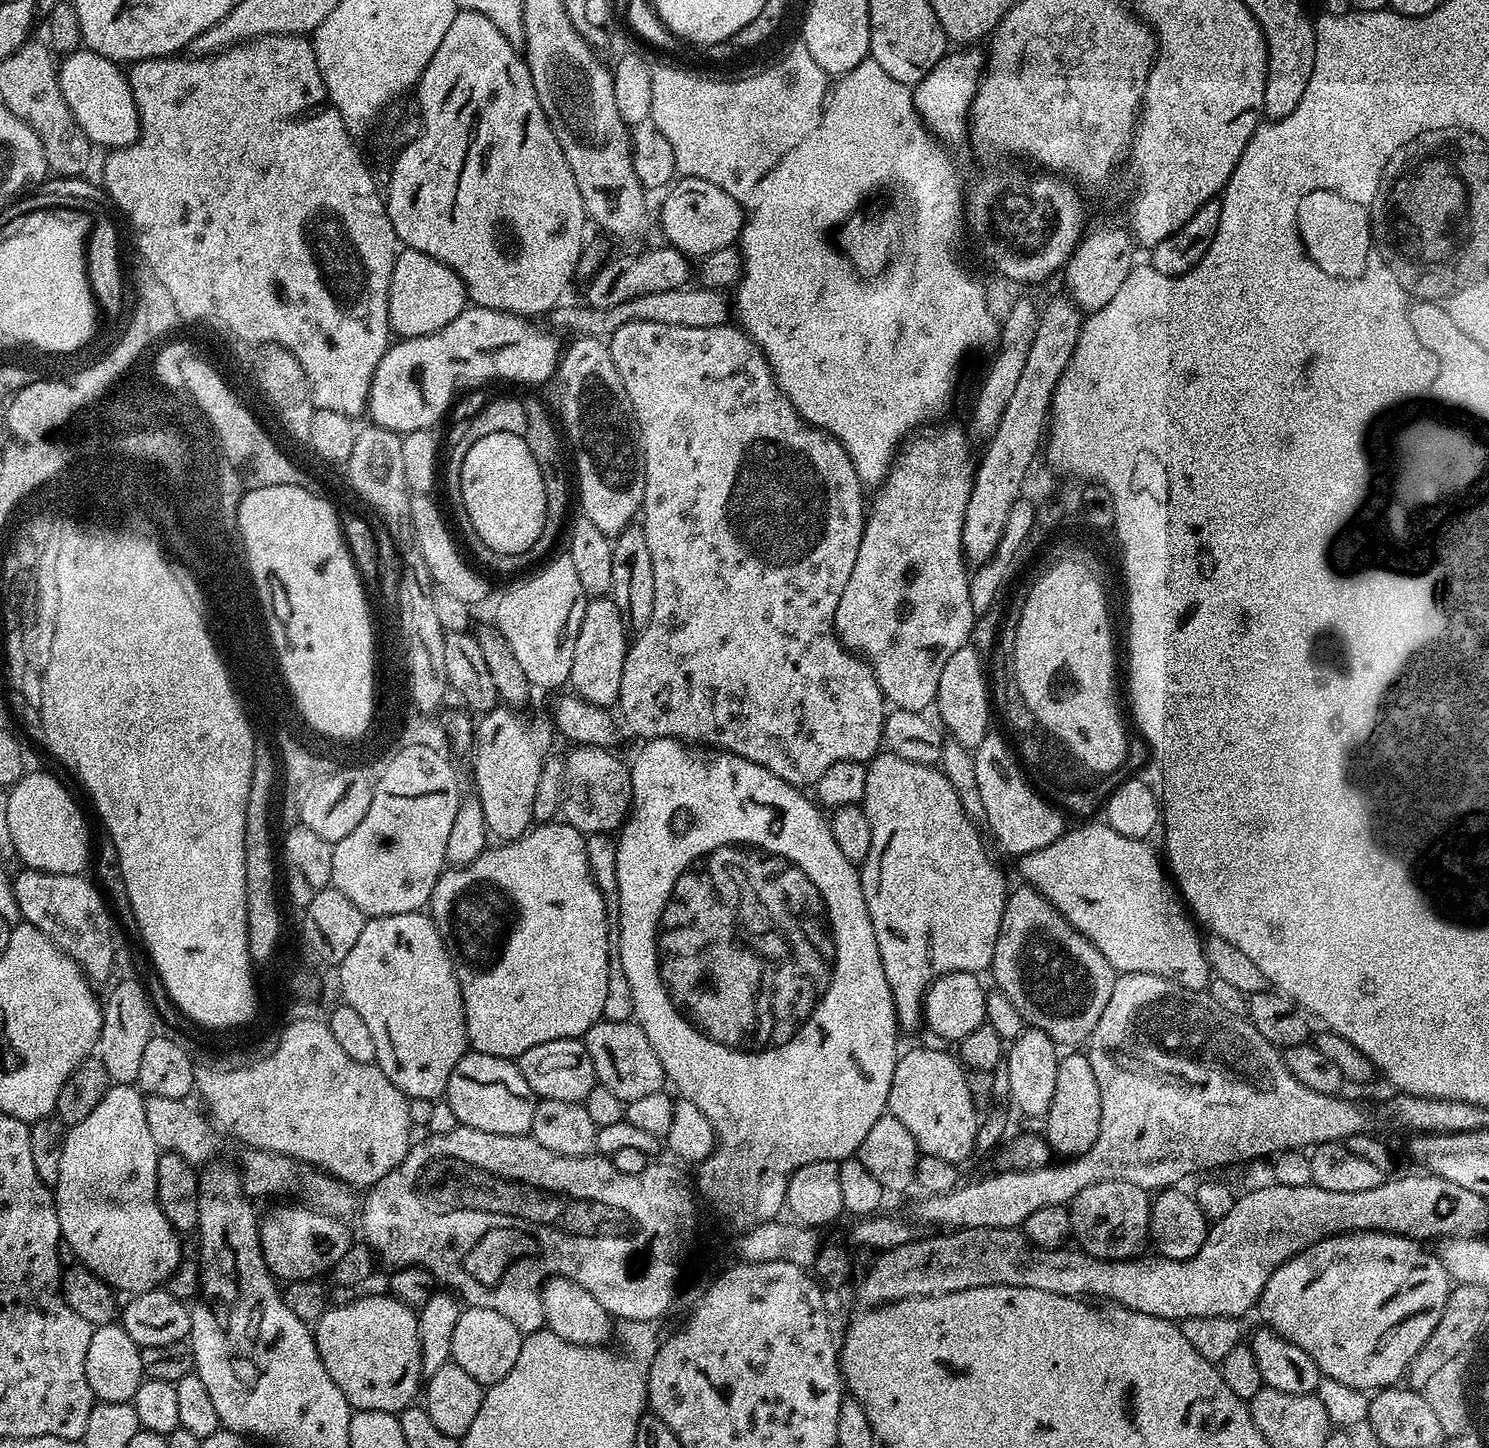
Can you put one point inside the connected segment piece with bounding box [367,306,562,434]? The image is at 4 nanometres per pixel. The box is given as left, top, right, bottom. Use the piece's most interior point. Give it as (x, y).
(414, 383)

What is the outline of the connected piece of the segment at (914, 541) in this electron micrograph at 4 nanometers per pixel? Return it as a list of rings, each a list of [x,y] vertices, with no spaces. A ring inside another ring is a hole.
[[[948,424],[945,428],[932,428],[933,426],[921,426],[911,433],[899,445],[898,451],[892,457],[892,467],[888,469],[888,475],[884,477],[883,484],[875,489],[876,497],[871,497],[870,507],[866,512],[864,521],[864,533],[862,534],[862,546],[858,546],[858,558],[854,561],[854,570],[850,574],[850,582],[846,582],[846,590],[838,598],[838,610],[834,614],[834,626],[836,636],[841,644],[850,652],[865,657],[871,664],[874,674],[878,678],[878,686],[884,692],[885,701],[889,705],[910,710],[911,712],[924,712],[931,709],[936,702],[938,694],[938,678],[946,662],[950,662],[950,654],[955,654],[959,648],[965,647],[972,636],[972,623],[978,620],[977,613],[970,606],[970,568],[964,559],[964,547],[962,546],[962,522],[966,518],[966,502],[970,502],[972,490],[972,478],[974,475],[974,456],[972,460],[972,448],[969,437],[960,428]]]

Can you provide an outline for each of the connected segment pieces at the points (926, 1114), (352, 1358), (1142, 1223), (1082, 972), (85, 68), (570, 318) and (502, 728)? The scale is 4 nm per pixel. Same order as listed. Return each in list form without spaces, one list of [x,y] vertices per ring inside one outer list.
[[[912,1048],[901,1055],[894,1066],[894,1078],[890,1082],[887,1111],[914,1137],[916,1147],[925,1156],[946,1158],[946,1162],[959,1165],[973,1155],[978,1113],[971,1101],[969,1087],[966,1086],[966,1069],[955,1055],[940,1048]]]
[[[391,1294],[385,1296],[364,1296],[361,1295],[354,1302],[349,1304],[342,1303],[335,1306],[330,1306],[322,1314],[322,1318],[317,1320],[314,1325],[314,1335],[316,1338],[316,1349],[322,1358],[322,1366],[326,1366],[326,1370],[330,1374],[330,1378],[334,1378],[334,1386],[338,1386],[338,1390],[342,1390],[348,1399],[350,1405],[358,1412],[391,1412],[398,1414],[403,1408],[409,1407],[413,1403],[412,1400],[421,1395],[422,1392],[422,1377],[424,1371],[422,1370],[422,1358],[420,1357],[420,1343],[418,1342],[418,1318],[414,1311],[413,1305],[403,1304],[401,1300],[397,1300]]]
[[[1113,1180],[1094,1182],[1090,1186],[1086,1186],[1086,1190],[1082,1190],[1082,1194],[1078,1194],[1072,1199],[1068,1213],[1072,1223],[1072,1236],[1080,1243],[1077,1245],[1088,1255],[1096,1256],[1099,1260],[1126,1260],[1135,1257],[1141,1251],[1139,1248],[1144,1243],[1146,1245],[1149,1243],[1148,1223],[1152,1213],[1150,1196],[1145,1189],[1134,1186],[1130,1182],[1114,1182]]]
[[[1031,886],[1019,887],[1020,888],[1013,887],[1011,891],[1009,891],[1008,901],[1004,903],[1002,926],[998,930],[998,942],[994,942],[994,958],[992,959],[990,976],[996,979],[995,987],[999,992],[1006,994],[1006,998],[1010,998],[1014,1010],[1018,1010],[1018,1014],[1022,1014],[1022,1018],[1027,1027],[1042,1030],[1051,1040],[1055,1040],[1057,1045],[1060,1046],[1083,1045],[1092,1039],[1094,1026],[1098,1026],[1098,1018],[1102,1018],[1102,1010],[1106,1010],[1106,1002],[1110,1002],[1110,994],[1114,990],[1114,982],[1116,981],[1118,973],[1115,968],[1110,966],[1110,962],[1106,962],[1106,954],[1102,954],[1102,950],[1098,950],[1098,946],[1094,946],[1094,942],[1090,942],[1090,938],[1083,936],[1038,889]]]
[[[83,46],[65,55],[58,64],[60,89],[86,138],[104,150],[125,148],[140,137],[140,115],[125,69],[117,61]]]
[[[685,286],[674,290],[658,290],[618,302],[618,306],[609,308],[590,308],[587,303],[561,303],[547,313],[546,324],[557,333],[569,332],[569,337],[611,338],[626,322],[662,322],[666,326],[690,326],[691,328],[709,328],[727,324],[730,320],[730,300],[723,291],[703,286]]]
[[[499,706],[483,713],[474,728],[475,747],[470,756],[472,776],[476,779],[474,794],[480,800],[489,833],[500,842],[517,840],[533,827],[535,790],[546,755],[544,744],[554,737],[547,715],[531,720],[519,714],[515,707]]]

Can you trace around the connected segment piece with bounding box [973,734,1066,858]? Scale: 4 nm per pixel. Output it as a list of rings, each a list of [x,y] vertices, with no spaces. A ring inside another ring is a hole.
[[[989,734],[982,738],[982,742],[974,750],[974,769],[977,774],[979,793],[982,796],[982,803],[988,815],[987,827],[992,827],[992,832],[996,835],[996,840],[1009,852],[1013,858],[1019,858],[1030,854],[1034,850],[1042,850],[1042,846],[1050,846],[1066,831],[1065,817],[1033,785],[1029,777],[1020,769],[1020,764],[1016,761],[1014,753],[1008,749],[1008,744],[1002,737],[996,734]]]

